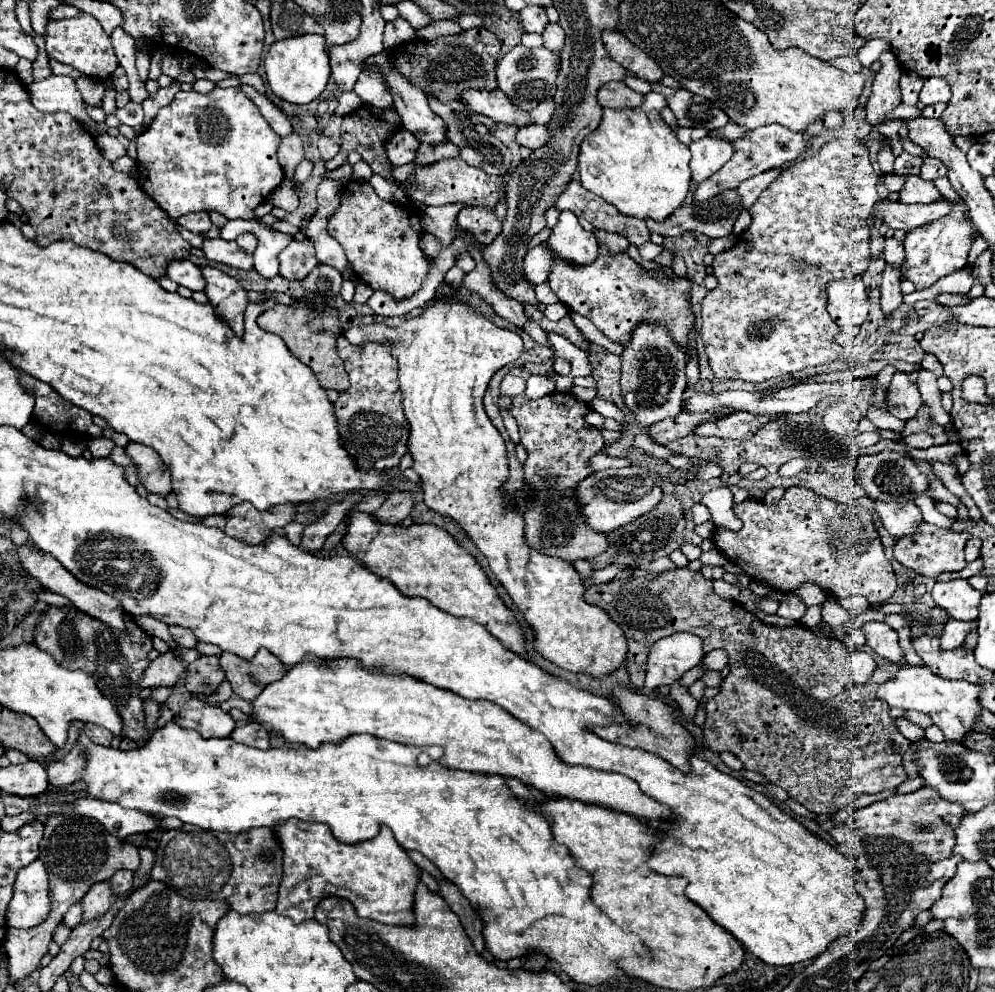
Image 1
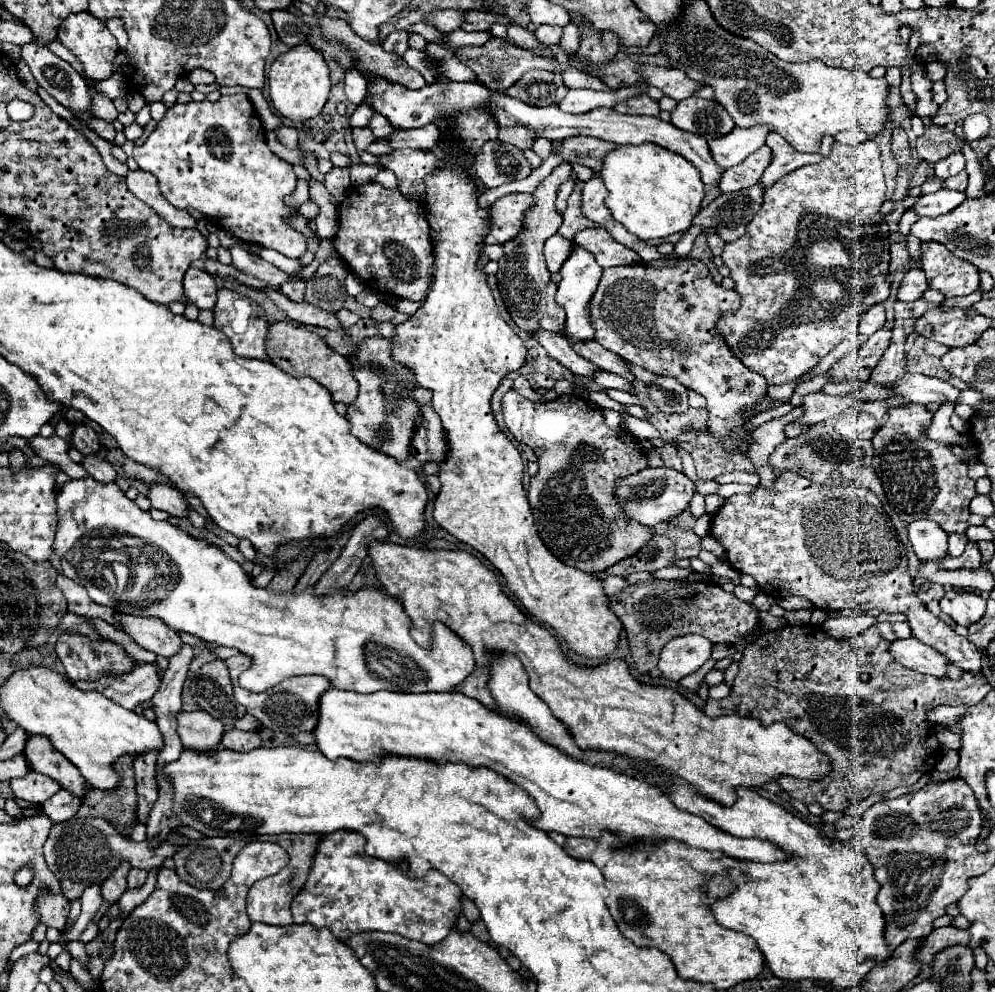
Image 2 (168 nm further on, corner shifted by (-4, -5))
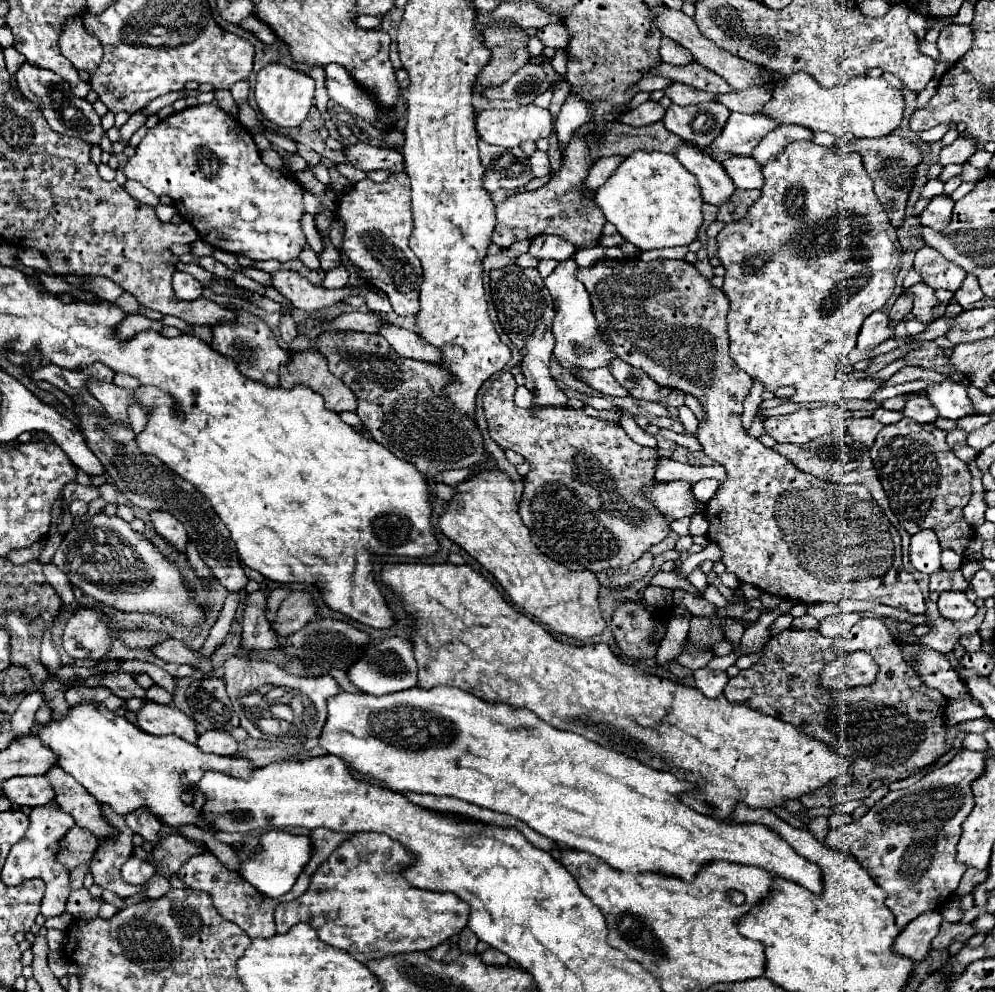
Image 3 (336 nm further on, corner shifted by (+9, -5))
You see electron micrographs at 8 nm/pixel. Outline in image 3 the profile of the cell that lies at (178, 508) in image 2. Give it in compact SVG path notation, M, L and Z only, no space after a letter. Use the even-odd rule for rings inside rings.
M150 511L150 521L152 521L156 533L160 533L172 545L176 545L178 549L184 551L188 535L186 535L186 529L182 527L182 523L178 523L178 519L174 519L174 515L170 515L168 511Z

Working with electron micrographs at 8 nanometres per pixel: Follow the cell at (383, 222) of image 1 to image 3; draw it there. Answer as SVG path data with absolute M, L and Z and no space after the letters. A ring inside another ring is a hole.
M390 175L386 183L372 183L370 179L358 181L340 195L336 215L344 225L340 253L364 273L364 279L372 287L378 287L388 295L396 315L416 315L422 285L422 265L408 245L414 231L408 175Z

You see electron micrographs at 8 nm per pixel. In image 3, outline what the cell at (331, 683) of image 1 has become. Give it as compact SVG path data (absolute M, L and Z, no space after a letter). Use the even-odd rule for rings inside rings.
M434 687L434 689L406 689L406 691L398 691L398 693L390 693L384 697L374 697L368 693L338 693L334 697L330 697L328 703L328 719L326 725L322 729L320 735L320 747L326 753L338 755L348 769L372 777L376 781L386 783L386 787L390 787L392 791L414 791L414 793L432 793L432 795L450 795L450 797L458 797L462 801L474 803L478 807L486 807L498 813L506 813L512 815L520 821L524 821L530 829L534 829L536 833L564 845L570 849L578 849L578 851L586 851L592 853L600 859L604 859L610 867L620 869L620 871L630 871L630 873L642 873L642 871L656 871L656 873L664 873L664 875L674 875L674 877L682 877L682 879L694 879L694 875L698 873L700 865L710 863L710 861L730 861L730 863L740 863L740 865L754 865L760 867L772 875L784 877L784 879L792 879L796 883L800 883L802 887L810 889L812 893L820 893L822 891L822 873L820 867L806 861L804 857L800 857L784 839L780 839L774 831L770 831L764 825L734 825L734 823L724 823L724 821L716 821L712 817L700 815L694 809L686 807L680 803L678 795L692 789L694 785L688 781L680 781L676 775L672 773L664 773L664 771L654 771L618 751L612 751L608 747L596 745L594 741L582 737L582 735L574 735L568 731L558 731L546 723L542 723L534 713L526 711L526 709L512 709L506 705L496 705L496 703L486 703L466 691L458 691L454 687Z

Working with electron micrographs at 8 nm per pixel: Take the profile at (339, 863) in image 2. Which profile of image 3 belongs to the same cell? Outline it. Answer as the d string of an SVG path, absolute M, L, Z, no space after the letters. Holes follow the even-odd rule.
M354 833L344 843L340 843L332 855L314 871L310 879L310 887L304 895L294 901L280 903L276 907L276 929L278 933L286 933L292 925L306 921L316 931L318 937L342 951L348 951L354 959L366 963L376 959L378 955L388 953L408 953L408 951L428 951L442 941L458 935L466 923L470 907L458 899L454 893L436 893L412 887L406 879L402 879L400 869L408 863L408 853L400 843L394 843L388 835L378 833Z

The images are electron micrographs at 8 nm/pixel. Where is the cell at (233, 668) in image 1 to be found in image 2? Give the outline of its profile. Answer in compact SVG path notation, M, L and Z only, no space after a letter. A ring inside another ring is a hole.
M235 655L235 657L229 657L225 663L231 671L231 681L235 683L233 691L235 691L237 703L241 703L253 717L257 717L263 727L273 729L273 731L281 729L281 731L287 731L287 733L293 733L293 731L313 733L315 731L315 725L317 725L317 719L319 719L319 699L331 687L329 679L325 679L323 675L297 675L297 677L289 677L289 679L281 681L279 685L271 687L265 695L253 695L251 691L243 691L237 683L239 675L247 667L251 667L253 661L247 655Z

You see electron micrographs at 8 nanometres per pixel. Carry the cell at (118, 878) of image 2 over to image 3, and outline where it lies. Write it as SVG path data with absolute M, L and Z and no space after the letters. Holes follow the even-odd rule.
M102 805L102 817L116 831L116 837L98 841L98 851L92 859L94 863L90 863L90 873L94 875L94 883L102 887L104 891L116 893L122 899L143 892L144 886L128 885L120 877L122 863L126 863L128 855L132 855L132 835L134 833L124 823L124 817L110 811L110 807L106 805Z

